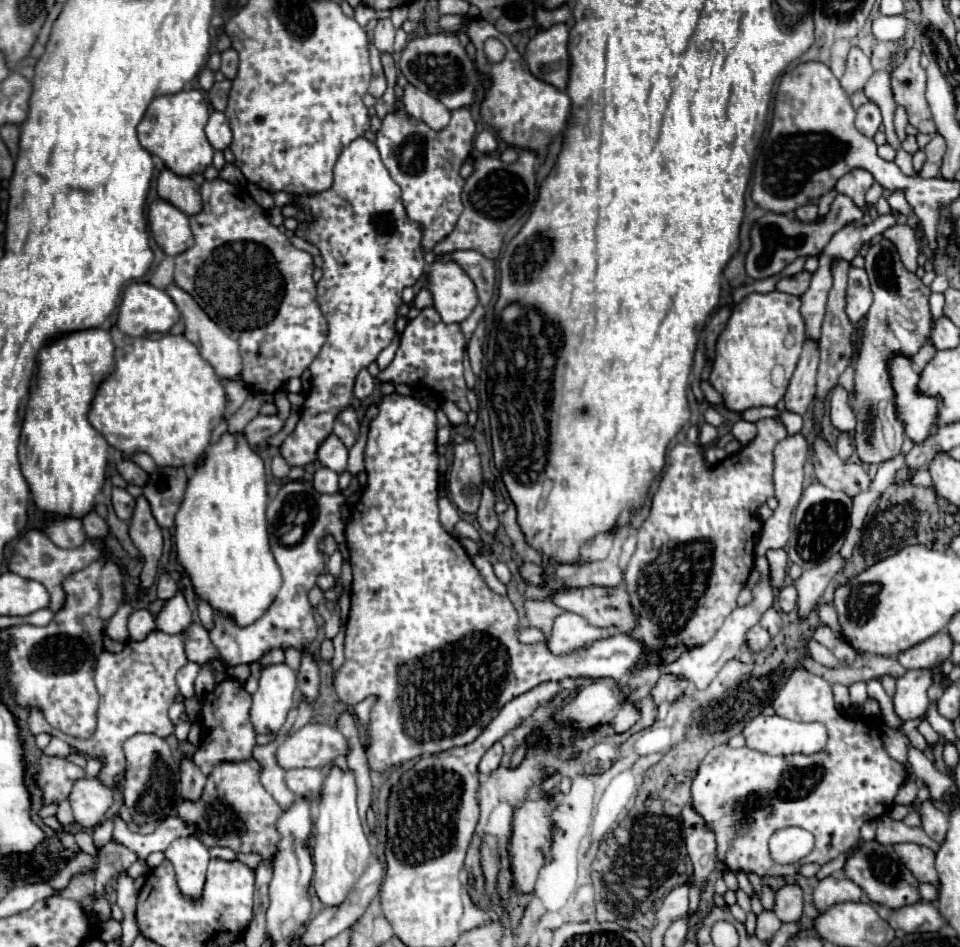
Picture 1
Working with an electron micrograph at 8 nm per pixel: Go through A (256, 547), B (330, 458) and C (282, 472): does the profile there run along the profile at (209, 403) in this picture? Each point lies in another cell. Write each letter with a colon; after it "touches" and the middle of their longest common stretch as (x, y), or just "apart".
A: touches (207, 448)
B: apart
C: apart

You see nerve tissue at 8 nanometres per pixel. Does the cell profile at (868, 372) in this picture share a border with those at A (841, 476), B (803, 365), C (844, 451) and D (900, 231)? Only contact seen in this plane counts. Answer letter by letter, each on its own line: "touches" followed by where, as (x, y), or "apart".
A: touches (862, 462)
B: apart
C: touches (852, 443)
D: touches (896, 248)

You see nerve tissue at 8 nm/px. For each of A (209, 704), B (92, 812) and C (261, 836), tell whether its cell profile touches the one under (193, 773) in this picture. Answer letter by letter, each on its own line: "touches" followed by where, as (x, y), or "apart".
A: touches (196, 764)
B: apart
C: touches (200, 796)

